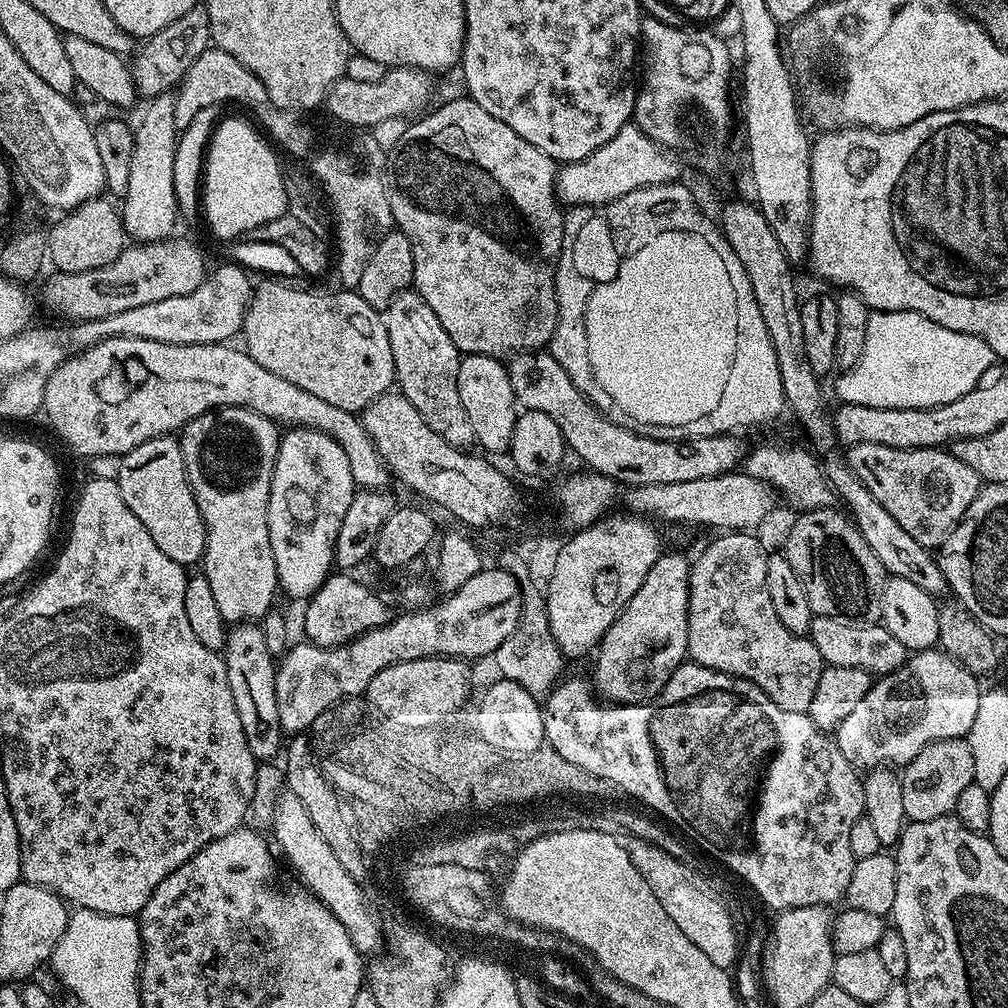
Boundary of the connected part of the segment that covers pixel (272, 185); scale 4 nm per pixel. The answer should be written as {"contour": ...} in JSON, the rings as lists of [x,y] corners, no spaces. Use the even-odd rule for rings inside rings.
{"contour":[[[221,119],[207,147],[202,177],[202,216],[208,219],[209,230],[220,240],[235,241],[247,237],[254,226],[262,226],[262,222],[270,222],[270,218],[285,215],[287,207],[282,164],[276,161],[271,146],[246,121]]]}

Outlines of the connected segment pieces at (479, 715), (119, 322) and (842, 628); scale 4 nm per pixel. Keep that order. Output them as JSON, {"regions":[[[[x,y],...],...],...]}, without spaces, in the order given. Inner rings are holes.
{"regions":[[[[496,678],[485,690],[484,697],[476,708],[474,732],[490,746],[508,753],[536,751],[545,747],[544,709],[541,701],[523,689],[518,682]]],[[[228,262],[218,267],[205,277],[197,290],[190,294],[173,298],[164,298],[161,302],[150,302],[149,305],[136,306],[131,310],[124,310],[119,314],[108,315],[106,318],[87,321],[87,345],[96,345],[99,341],[110,337],[146,338],[148,341],[170,342],[172,345],[212,344],[231,341],[232,336],[243,329],[245,312],[252,300],[254,284],[249,280],[249,273],[242,266]]],[[[813,616],[812,625],[807,635],[818,646],[818,654],[822,654],[825,665],[854,666],[858,670],[871,672],[873,677],[889,676],[908,661],[910,655],[908,648],[886,630],[883,623],[862,624],[849,622],[833,616]]]]}

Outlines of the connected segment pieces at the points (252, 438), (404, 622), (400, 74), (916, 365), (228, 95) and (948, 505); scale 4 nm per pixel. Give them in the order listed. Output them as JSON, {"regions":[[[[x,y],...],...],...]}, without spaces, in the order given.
{"regions":[[[[214,408],[185,424],[178,436],[188,481],[206,530],[202,575],[210,582],[210,591],[214,594],[214,602],[218,602],[222,618],[232,626],[260,622],[274,608],[272,599],[278,593],[274,550],[270,550],[268,503],[281,435],[274,421],[254,410]]],[[[497,566],[481,567],[478,574],[470,578],[456,592],[449,592],[437,604],[404,610],[401,616],[393,615],[387,624],[364,632],[356,640],[337,648],[323,648],[317,644],[301,642],[293,643],[276,665],[276,685],[274,698],[278,698],[278,722],[284,734],[304,734],[323,711],[338,704],[345,698],[360,698],[365,695],[372,679],[382,670],[394,666],[398,662],[421,660],[431,656],[455,656],[472,662],[475,656],[491,657],[502,642],[510,637],[518,626],[519,615],[522,614],[522,594],[519,582],[506,569]]],[[[389,68],[378,82],[354,82],[345,78],[334,82],[329,90],[329,114],[334,121],[347,124],[349,128],[369,130],[385,118],[408,118],[419,113],[419,108],[431,98],[432,80],[433,77],[420,68]]],[[[873,311],[869,315],[868,325],[866,326],[866,350],[862,350],[862,358],[858,358],[858,362],[854,367],[840,374],[840,377],[836,380],[837,401],[840,404],[869,404],[879,408],[937,408],[939,404],[954,402],[958,398],[962,398],[962,394],[974,390],[978,378],[982,378],[982,374],[992,363],[994,363],[992,351],[990,346],[986,346],[986,342],[982,342],[982,338],[971,336],[970,334],[962,334],[954,330],[946,330],[946,326],[938,326],[938,322],[930,322],[930,318],[926,318],[917,312]]],[[[209,46],[198,58],[198,62],[194,62],[194,66],[190,66],[190,70],[178,85],[175,98],[174,122],[177,129],[180,130],[190,126],[190,122],[206,106],[224,106],[227,100],[237,100],[240,104],[262,104],[262,106],[268,104],[266,86],[262,86],[262,82],[254,73],[246,70],[246,66],[242,66],[242,62],[238,62],[238,58],[226,54],[215,46]]],[[[853,444],[847,449],[846,463],[848,469],[860,479],[862,486],[886,506],[886,511],[894,517],[894,522],[914,538],[924,548],[929,550],[939,549],[940,543],[948,537],[952,528],[964,517],[970,502],[979,494],[982,481],[966,462],[958,462],[951,451],[944,448],[911,448],[911,450],[902,450],[894,446],[878,446],[877,444]]]]}

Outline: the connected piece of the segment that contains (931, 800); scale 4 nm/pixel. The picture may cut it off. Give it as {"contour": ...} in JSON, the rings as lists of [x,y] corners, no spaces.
{"contour":[[[967,739],[939,740],[930,742],[909,764],[903,765],[899,773],[902,786],[902,810],[905,817],[911,822],[930,822],[930,818],[942,818],[955,813],[958,794],[966,790],[974,782],[974,754],[970,754],[970,746]]]}

